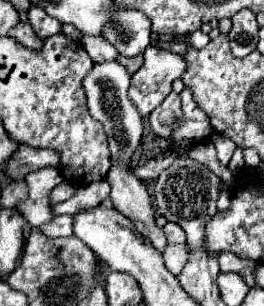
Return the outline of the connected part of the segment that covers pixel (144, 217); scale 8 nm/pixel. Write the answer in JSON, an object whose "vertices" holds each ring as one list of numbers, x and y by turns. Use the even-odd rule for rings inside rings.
{"vertices":[[117,164,111,166,107,180,111,184,111,200,115,210,127,216,137,232,151,240,151,244,163,254,167,238,163,230,155,224,155,210,145,184,129,170,121,170]]}

